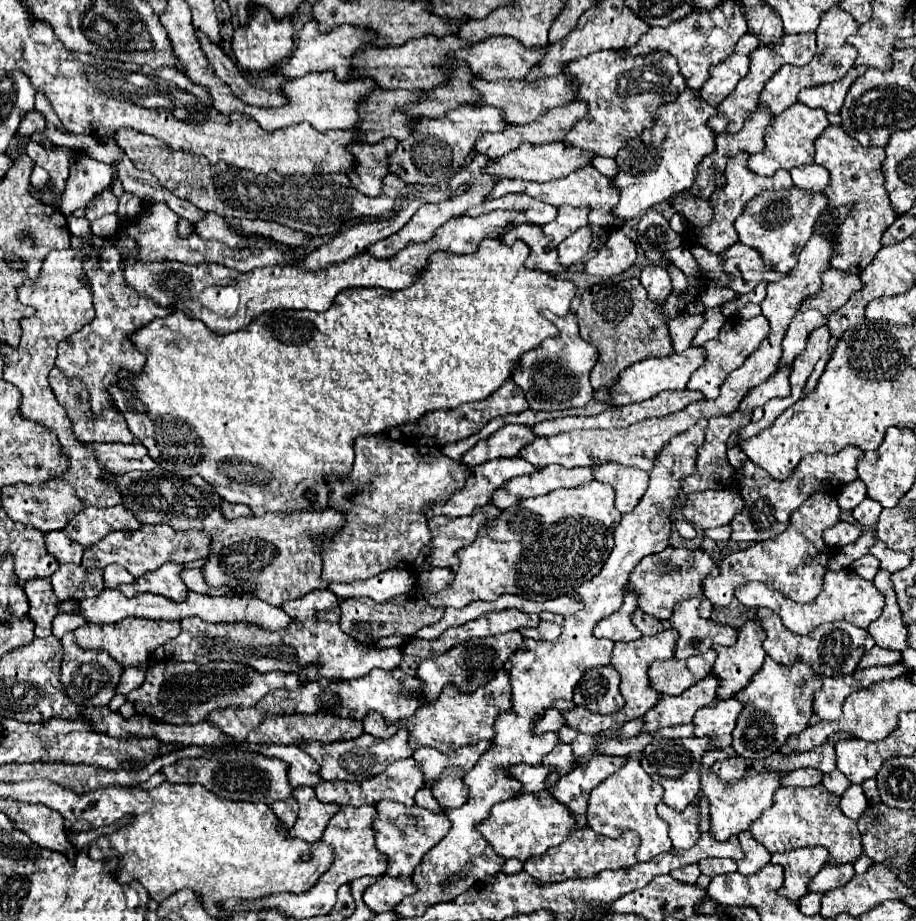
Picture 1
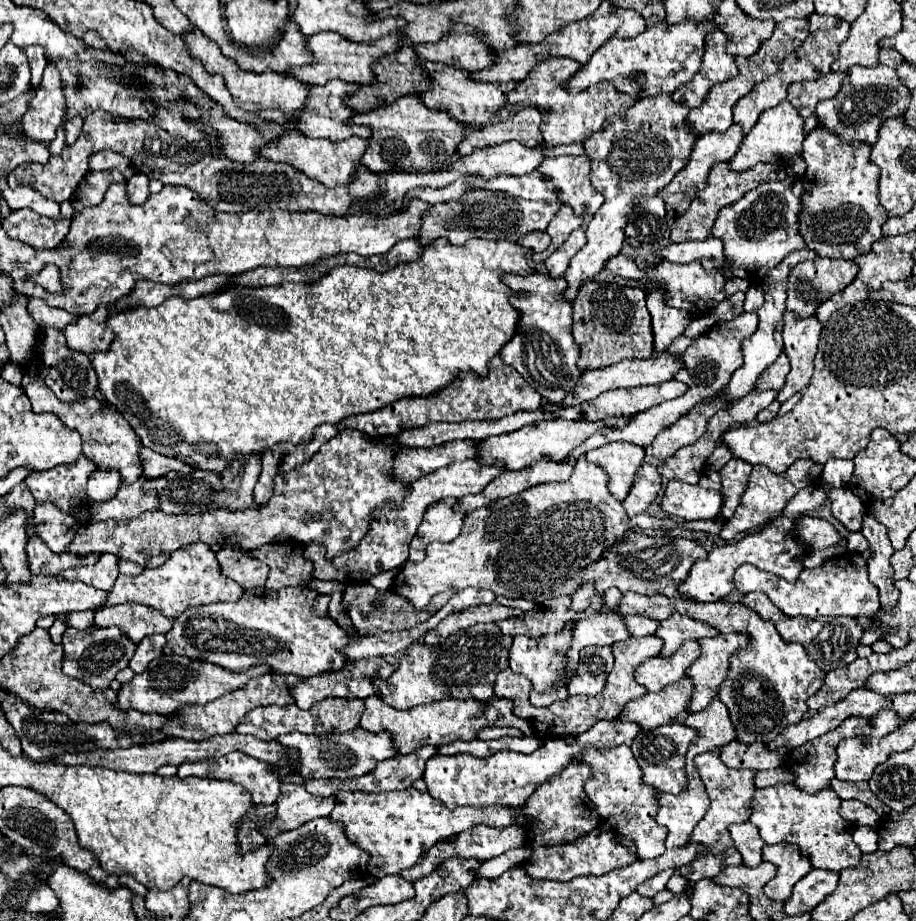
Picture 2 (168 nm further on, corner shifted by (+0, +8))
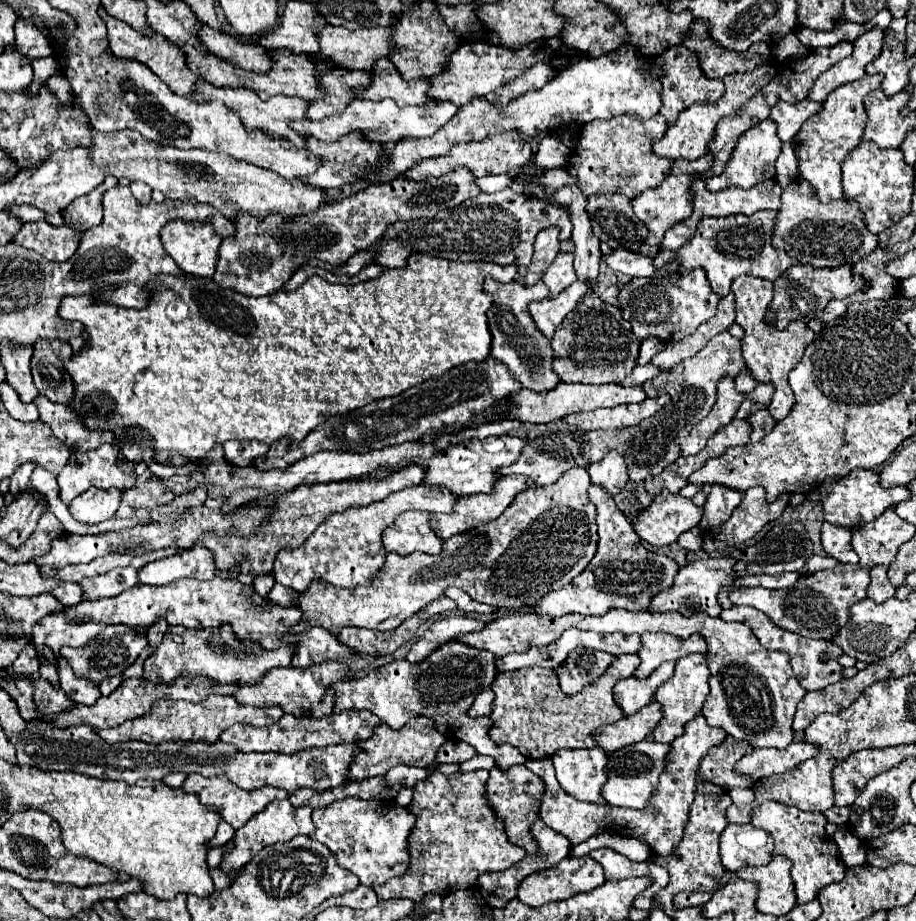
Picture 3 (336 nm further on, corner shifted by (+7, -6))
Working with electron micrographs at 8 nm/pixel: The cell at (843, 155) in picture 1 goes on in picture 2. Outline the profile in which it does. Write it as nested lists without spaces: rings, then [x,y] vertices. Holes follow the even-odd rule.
[[[825,126],[813,128],[803,144],[803,158],[807,162],[807,172],[803,174],[803,212],[801,212],[801,236],[805,238],[807,246],[817,252],[817,256],[827,258],[843,258],[853,260],[859,254],[865,254],[871,250],[873,242],[881,238],[881,226],[887,220],[885,208],[881,208],[879,202],[879,168],[871,162],[871,150],[873,146],[865,142],[843,142],[835,132],[829,132]],[[815,190],[833,190],[829,196],[821,196]]]

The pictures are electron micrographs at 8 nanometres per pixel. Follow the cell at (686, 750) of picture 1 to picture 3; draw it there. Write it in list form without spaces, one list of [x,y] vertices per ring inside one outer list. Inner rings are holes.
[[[642,740],[632,746],[624,746],[622,750],[616,750],[614,754],[608,754],[606,764],[606,784],[602,786],[602,798],[610,806],[632,806],[632,808],[644,808],[650,800],[652,790],[658,786],[658,776],[664,770],[664,758],[670,752],[668,744]],[[628,802],[628,804],[622,804]],[[638,802],[638,804],[636,804]]]

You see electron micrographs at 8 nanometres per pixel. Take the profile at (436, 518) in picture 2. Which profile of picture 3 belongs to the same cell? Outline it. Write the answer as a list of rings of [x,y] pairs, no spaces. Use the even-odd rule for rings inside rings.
[[[404,512],[382,532],[382,544],[386,552],[400,556],[412,552],[438,554],[442,540],[430,530],[426,512]]]

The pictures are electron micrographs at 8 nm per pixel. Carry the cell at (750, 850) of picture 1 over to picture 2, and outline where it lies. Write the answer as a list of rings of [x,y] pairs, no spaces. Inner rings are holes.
[[[743,822],[743,824],[731,824],[729,826],[729,834],[733,838],[735,848],[741,852],[743,856],[743,864],[753,868],[761,864],[761,850],[765,846],[765,842],[759,838],[757,826],[753,826],[751,822]]]

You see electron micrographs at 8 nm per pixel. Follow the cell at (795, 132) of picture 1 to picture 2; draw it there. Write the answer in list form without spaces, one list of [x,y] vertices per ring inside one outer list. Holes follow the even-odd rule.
[[[783,100],[781,104],[777,104],[771,110],[765,110],[757,124],[753,126],[753,130],[747,134],[745,144],[739,148],[737,156],[733,156],[733,160],[729,162],[729,166],[737,172],[741,170],[749,170],[759,162],[771,162],[771,164],[783,164],[789,162],[789,158],[801,154],[803,148],[803,140],[805,140],[805,118],[797,112],[797,108],[789,102]]]

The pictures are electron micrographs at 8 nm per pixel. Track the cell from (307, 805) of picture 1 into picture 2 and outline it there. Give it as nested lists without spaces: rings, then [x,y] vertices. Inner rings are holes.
[[[281,784],[281,794],[277,798],[277,818],[271,826],[261,832],[267,838],[275,838],[285,830],[295,830],[309,820],[329,816],[335,806],[335,798],[317,798],[305,790],[303,784]]]

